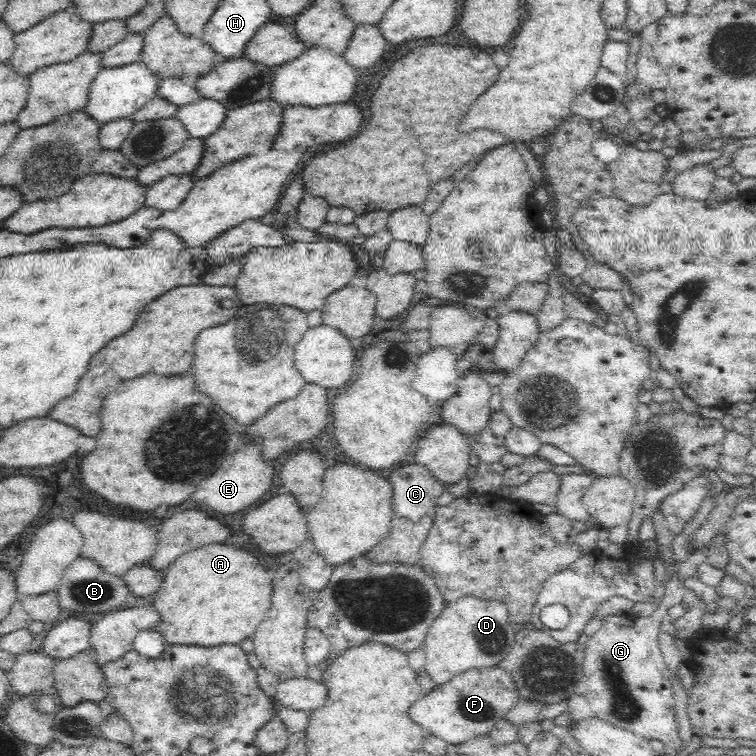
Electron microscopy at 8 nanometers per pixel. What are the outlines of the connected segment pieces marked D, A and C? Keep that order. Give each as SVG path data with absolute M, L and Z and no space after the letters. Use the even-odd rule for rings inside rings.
M462 596L454 604L447 603L430 626L424 644L423 668L428 670L436 684L444 684L463 670L498 665L512 651L516 634L508 618L508 608L502 602Z
M207 544L200 548L194 549L194 552L186 552L182 554L170 568L168 572L164 574L164 580L155 593L155 600L153 608L160 613L160 622L157 622L152 628L154 631L161 632L164 641L167 645L172 644L184 644L184 645L200 645L200 646L214 646L218 644L226 644L226 642L232 642L232 644L239 645L240 638L248 638L250 634L254 634L257 626L267 617L268 611L271 607L272 600L272 578L270 578L272 572L268 572L268 569L262 566L260 560L254 556L250 549L244 549L240 546L234 546L234 544Z
M410 459L404 461L396 472L400 474L388 476L394 486L394 515L416 523L425 515L434 514L437 500L447 486L434 477L428 467Z

